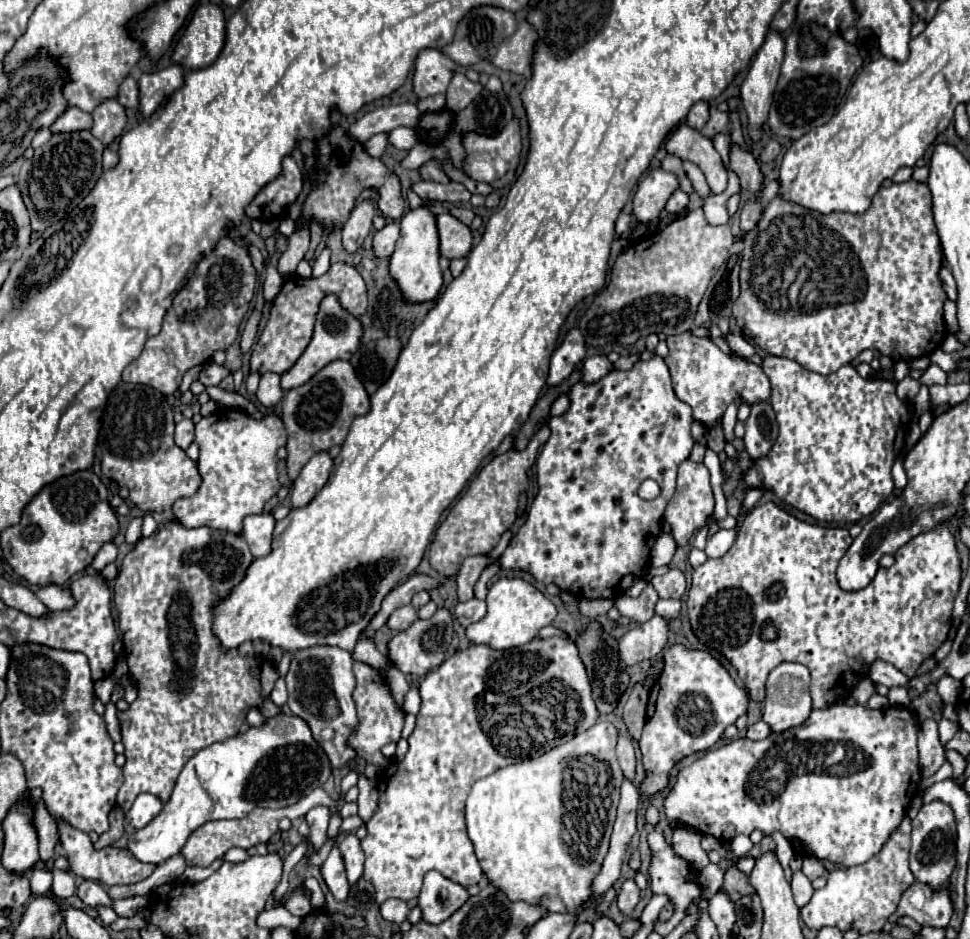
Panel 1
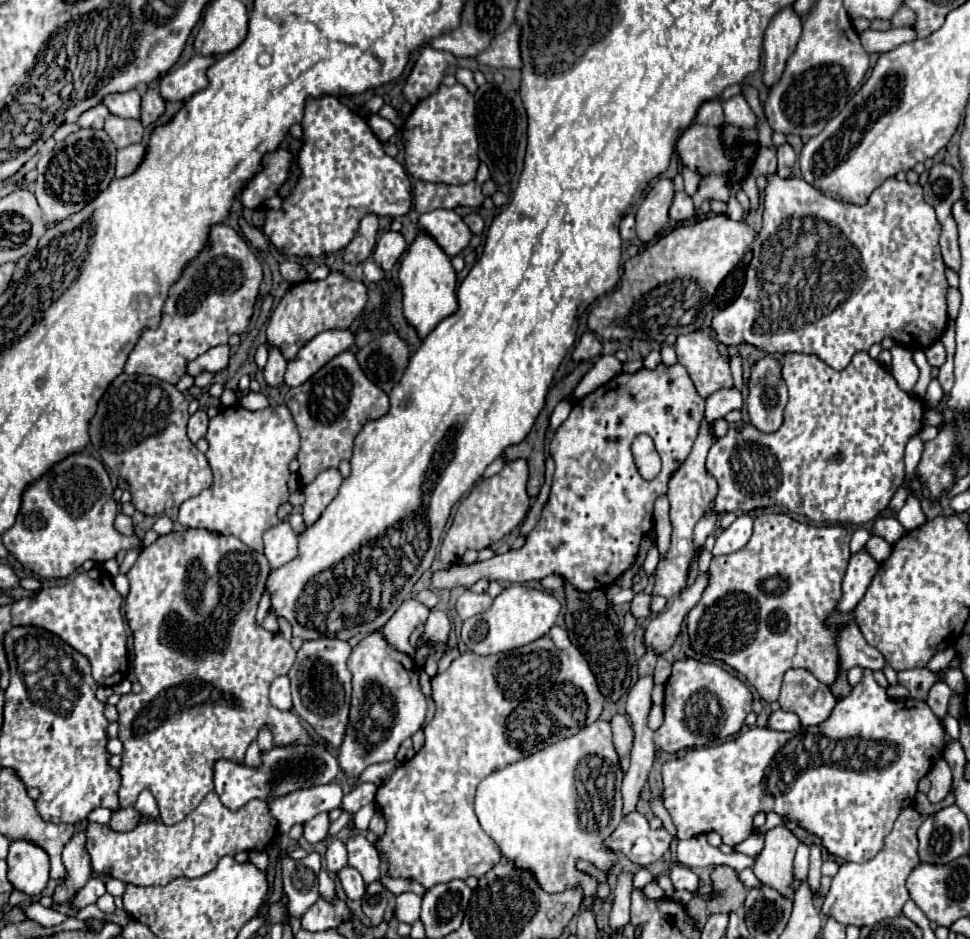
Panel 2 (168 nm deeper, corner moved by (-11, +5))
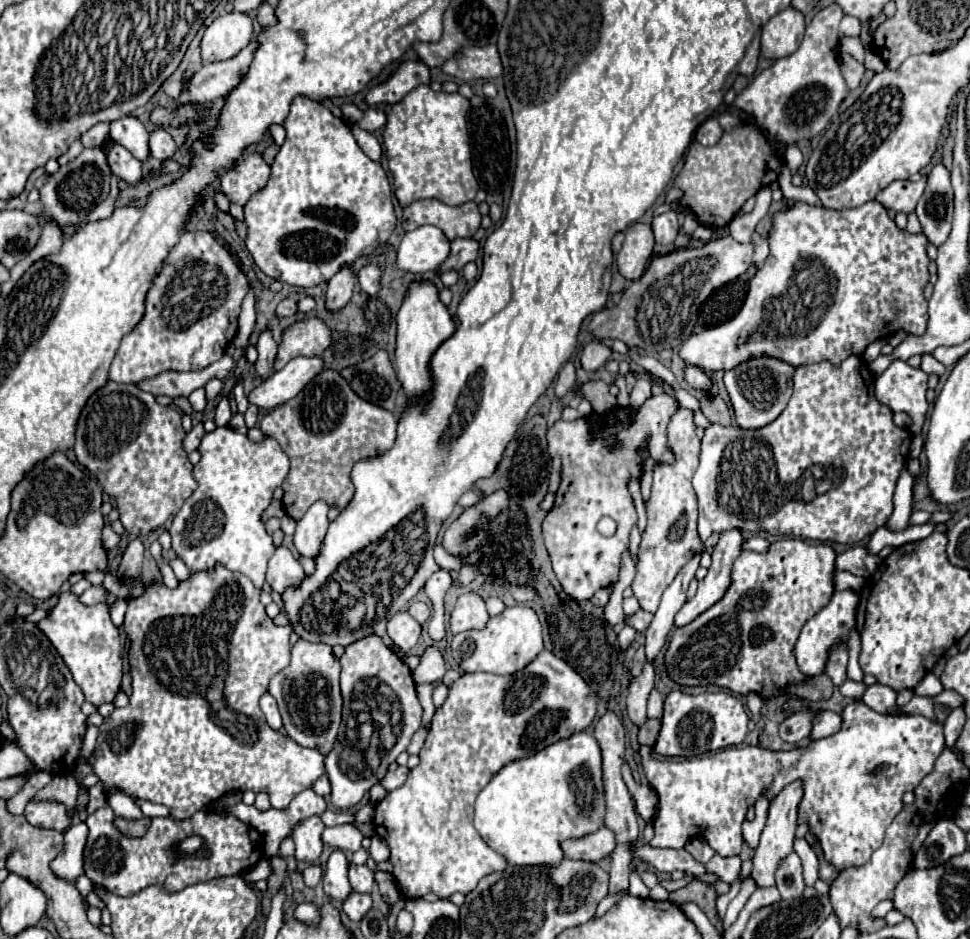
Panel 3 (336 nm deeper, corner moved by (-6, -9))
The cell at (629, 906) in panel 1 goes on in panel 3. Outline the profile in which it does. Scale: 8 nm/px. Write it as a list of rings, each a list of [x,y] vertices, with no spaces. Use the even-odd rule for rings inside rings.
[[[637,871],[631,873],[631,887],[629,887],[629,893],[635,895],[635,897],[647,897],[647,893],[649,893],[649,889],[643,885],[641,877],[637,875]]]

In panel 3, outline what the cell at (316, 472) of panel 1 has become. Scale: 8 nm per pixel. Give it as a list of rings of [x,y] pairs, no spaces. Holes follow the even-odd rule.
[[[315,501],[303,519],[297,521],[295,529],[295,549],[305,557],[315,557],[315,551],[319,551],[319,543],[323,541],[323,535],[329,527],[329,503],[327,501]]]

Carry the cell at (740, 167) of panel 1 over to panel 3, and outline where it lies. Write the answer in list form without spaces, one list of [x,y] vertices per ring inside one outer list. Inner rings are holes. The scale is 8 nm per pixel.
[[[867,201],[865,205],[857,207],[857,209],[847,209],[847,211],[833,211],[833,209],[825,209],[825,207],[815,207],[815,205],[809,205],[809,203],[793,203],[791,207],[787,209],[781,209],[777,213],[773,213],[771,217],[771,231],[769,231],[769,249],[777,249],[773,251],[769,257],[771,261],[767,261],[767,271],[765,271],[765,281],[763,281],[763,293],[767,295],[759,295],[761,293],[761,285],[759,285],[759,269],[755,273],[755,277],[749,281],[749,291],[747,291],[747,297],[745,297],[745,303],[741,307],[741,311],[725,321],[723,325],[717,325],[717,327],[709,327],[701,333],[695,333],[691,335],[683,345],[681,345],[681,351],[679,351],[679,357],[685,361],[685,363],[691,363],[691,365],[699,365],[703,367],[707,373],[711,371],[729,371],[749,359],[755,359],[755,357],[775,357],[775,359],[781,359],[793,367],[801,367],[801,365],[811,365],[811,363],[819,363],[819,361],[829,361],[833,365],[839,365],[841,361],[845,361],[849,355],[861,355],[865,351],[865,347],[877,339],[887,339],[887,337],[893,337],[897,331],[905,331],[909,335],[923,335],[925,329],[927,329],[927,301],[923,297],[923,289],[925,285],[929,283],[929,257],[927,257],[927,237],[923,233],[919,235],[913,235],[909,233],[907,229],[899,229],[897,223],[887,215],[887,209],[879,203],[879,201]]]

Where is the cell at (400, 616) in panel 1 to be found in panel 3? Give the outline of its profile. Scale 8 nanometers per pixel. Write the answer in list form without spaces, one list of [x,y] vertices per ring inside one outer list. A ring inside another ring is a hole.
[[[399,611],[387,623],[387,633],[389,633],[391,641],[393,641],[393,647],[397,649],[395,653],[401,659],[405,659],[409,649],[415,647],[419,637],[421,637],[421,625],[407,611]]]

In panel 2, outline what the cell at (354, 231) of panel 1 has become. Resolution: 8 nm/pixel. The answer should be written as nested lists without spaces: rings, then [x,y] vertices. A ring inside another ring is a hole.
[[[366,215],[360,223],[356,237],[344,249],[344,263],[362,263],[374,249],[378,231],[378,217]]]

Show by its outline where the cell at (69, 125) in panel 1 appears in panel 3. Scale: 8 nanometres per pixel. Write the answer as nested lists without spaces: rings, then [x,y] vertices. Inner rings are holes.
[[[97,123],[81,135],[83,147],[103,147],[109,141],[109,123]]]

